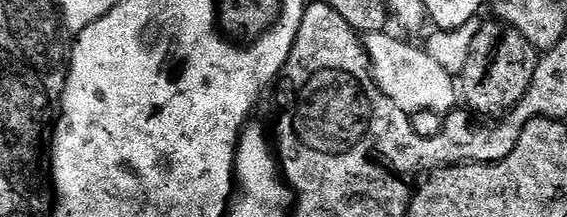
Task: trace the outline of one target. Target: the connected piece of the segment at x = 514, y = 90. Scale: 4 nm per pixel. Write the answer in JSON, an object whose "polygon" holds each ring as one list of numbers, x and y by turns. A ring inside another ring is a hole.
{"polygon":[[498,21,484,22,483,28,469,48,469,58,461,76,461,99,472,107,474,114,506,116,525,97,533,81,537,52,519,33]]}

